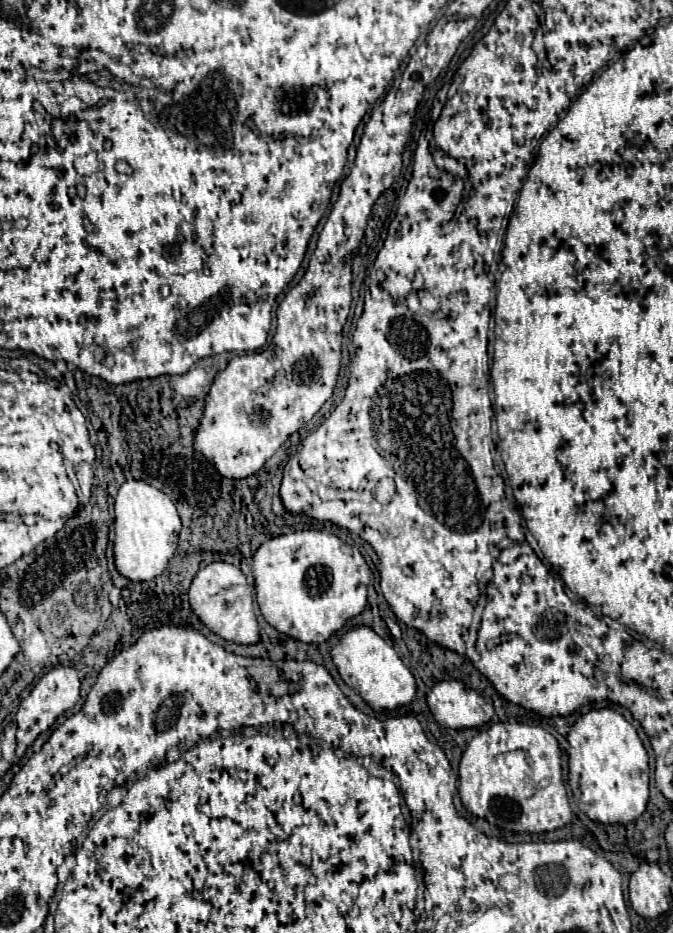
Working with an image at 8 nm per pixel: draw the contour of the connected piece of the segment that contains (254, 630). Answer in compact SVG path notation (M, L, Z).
M226 562L208 564L194 576L188 596L194 614L202 620L206 628L210 628L220 638L236 644L256 644L260 640L260 626L254 614L252 592L240 568Z

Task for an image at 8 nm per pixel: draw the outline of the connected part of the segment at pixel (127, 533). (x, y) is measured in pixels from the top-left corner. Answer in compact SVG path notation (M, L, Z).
M128 480L120 486L114 520L114 560L124 578L132 582L146 582L162 574L168 560L176 552L178 532L180 516L174 502L164 492L142 480Z

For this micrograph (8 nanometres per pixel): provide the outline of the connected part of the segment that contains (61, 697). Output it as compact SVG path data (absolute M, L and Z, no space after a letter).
M52 668L50 672L46 672L40 682L32 688L30 696L24 698L20 702L20 708L14 716L14 724L16 724L16 740L18 740L18 758L26 752L26 748L38 738L38 734L46 732L58 716L62 716L66 710L74 708L76 702L80 700L80 678L78 672L74 668Z

